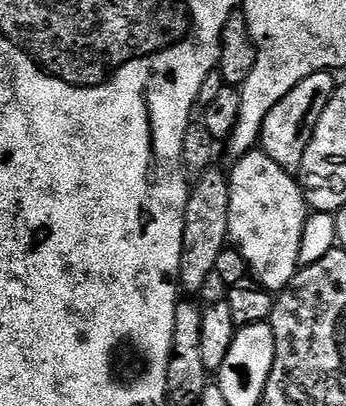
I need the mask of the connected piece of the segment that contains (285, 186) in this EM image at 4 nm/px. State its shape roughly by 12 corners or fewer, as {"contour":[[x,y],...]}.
{"contour":[[262,150],[230,168],[231,243],[255,283],[296,277],[310,209]]}

